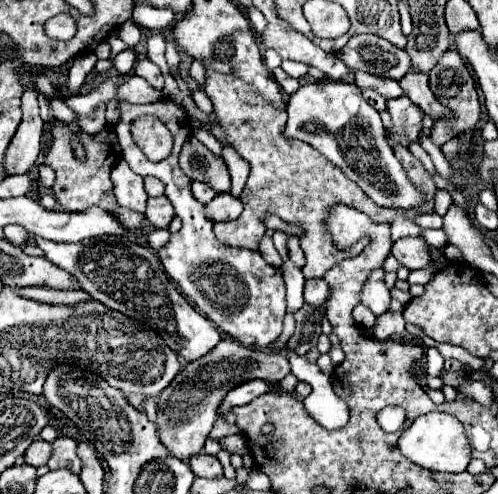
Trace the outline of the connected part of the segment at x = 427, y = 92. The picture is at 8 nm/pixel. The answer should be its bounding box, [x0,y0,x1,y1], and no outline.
[400,70,450,120]

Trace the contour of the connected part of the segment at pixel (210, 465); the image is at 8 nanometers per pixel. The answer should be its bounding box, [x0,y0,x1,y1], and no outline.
[188,454,222,478]

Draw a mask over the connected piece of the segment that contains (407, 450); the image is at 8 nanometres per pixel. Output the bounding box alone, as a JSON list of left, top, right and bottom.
[398,412,471,473]

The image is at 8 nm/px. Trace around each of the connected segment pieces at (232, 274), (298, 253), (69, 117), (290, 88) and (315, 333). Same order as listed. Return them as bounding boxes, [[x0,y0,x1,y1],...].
[[116,100,286,348],[286,234,304,268],[50,98,80,130],[274,68,300,94],[286,304,324,356]]

